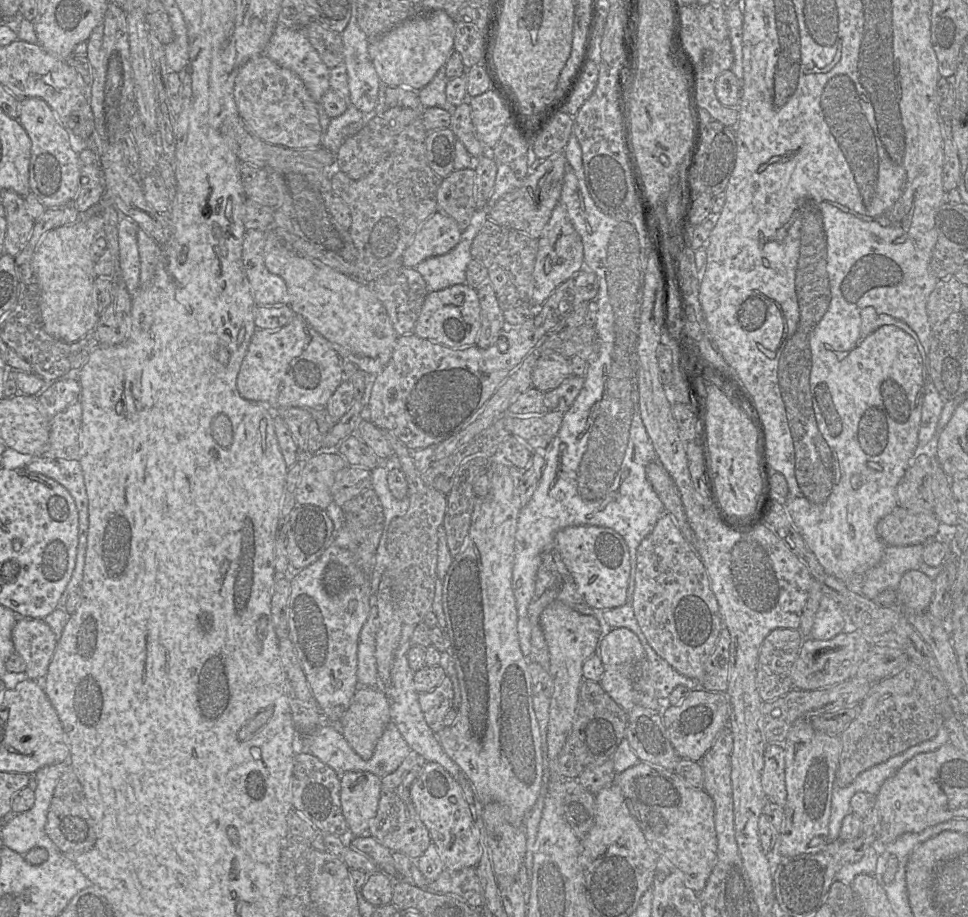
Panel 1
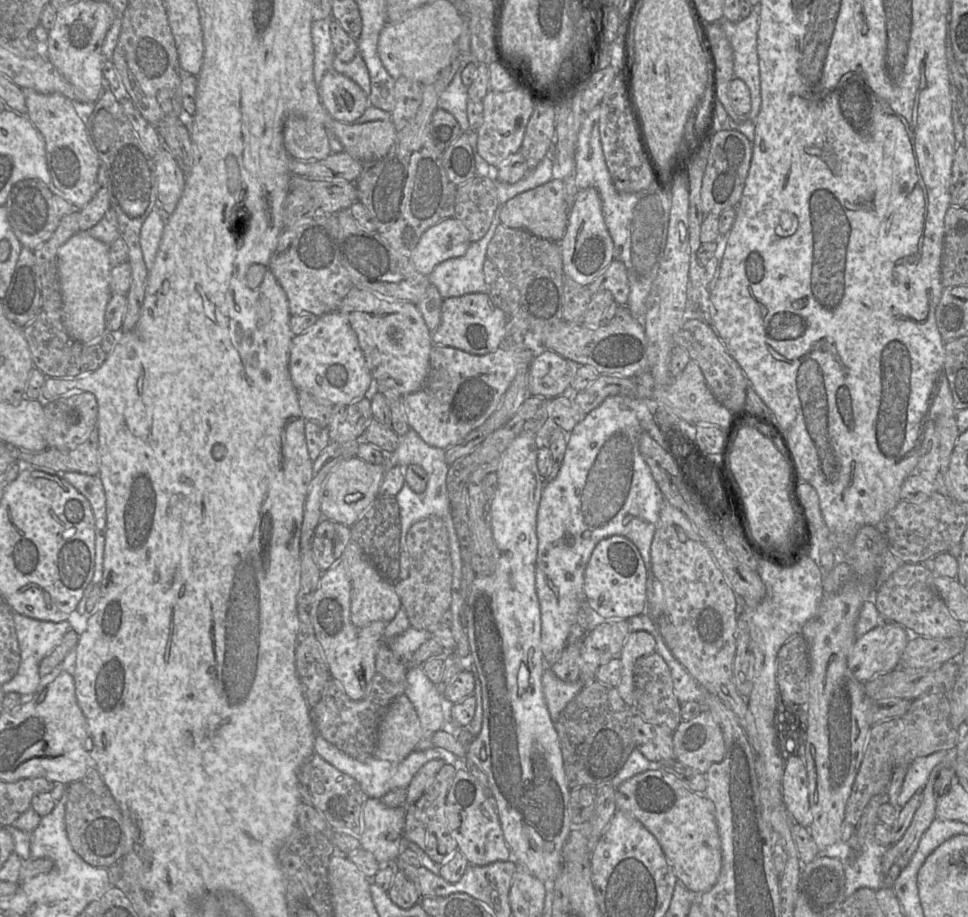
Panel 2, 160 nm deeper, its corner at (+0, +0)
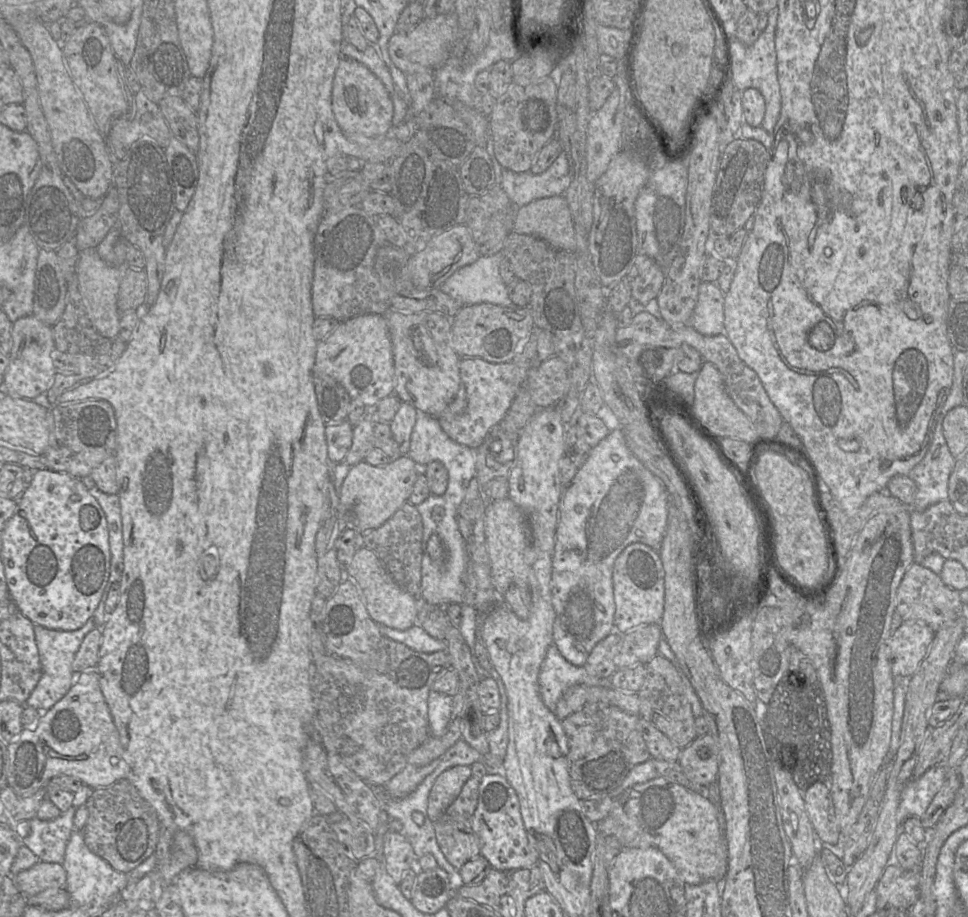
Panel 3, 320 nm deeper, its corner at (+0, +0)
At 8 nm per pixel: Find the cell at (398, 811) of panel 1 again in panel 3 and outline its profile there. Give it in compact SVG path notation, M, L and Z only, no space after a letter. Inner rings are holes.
M471 776L458 797L434 822L437 843L457 870L480 855L481 841L471 826L478 804L479 785L479 780Z

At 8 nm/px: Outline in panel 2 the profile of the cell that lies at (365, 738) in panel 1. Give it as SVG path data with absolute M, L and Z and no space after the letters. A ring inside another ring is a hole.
M536 432L521 433L501 457L496 471L498 486L490 500L490 526L500 557L491 574L476 577L466 590L461 610L461 624L470 652L467 669L473 672L481 692L483 718L479 733L467 746L444 730L437 731L432 737L425 736L413 704L405 695L400 695L391 702L379 724L374 757L389 763L399 763L413 751L436 748L452 753L459 761L475 763L487 777L487 786L495 800L513 862L548 884L561 873L562 851L573 825L569 808L570 788L560 740L542 689L546 661L541 650L541 612L535 585L535 568L538 550L537 510L546 482L536 464L536 437Z

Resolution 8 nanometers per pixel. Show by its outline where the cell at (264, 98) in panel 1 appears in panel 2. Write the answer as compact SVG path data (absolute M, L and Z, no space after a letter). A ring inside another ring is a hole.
M299 115L286 118L283 144L290 157L297 160L322 160L332 153L326 129Z

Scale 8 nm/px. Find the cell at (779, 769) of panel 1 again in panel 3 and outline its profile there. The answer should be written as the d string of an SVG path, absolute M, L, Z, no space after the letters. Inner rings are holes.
M822 782L811 784L803 791L805 808L818 838L823 844L837 844L841 829L836 820L829 788Z

